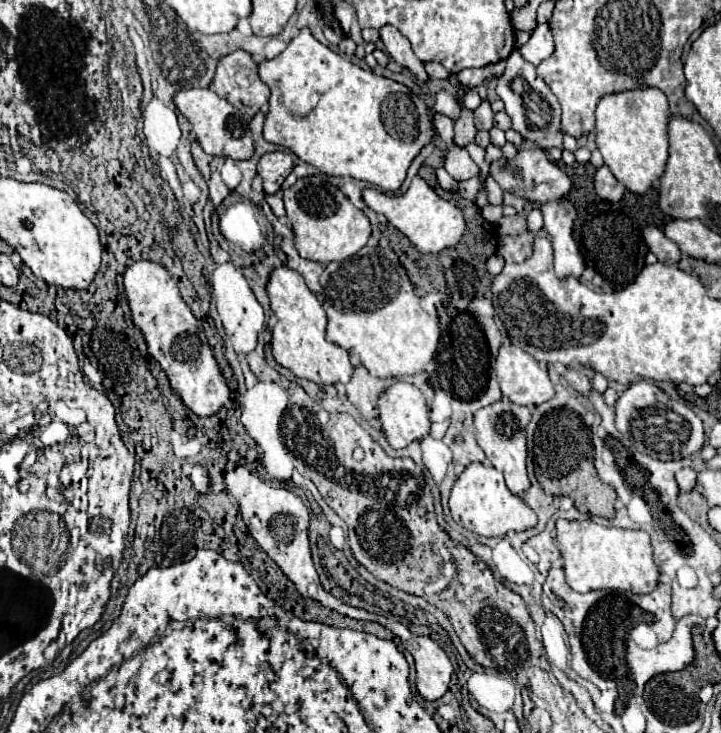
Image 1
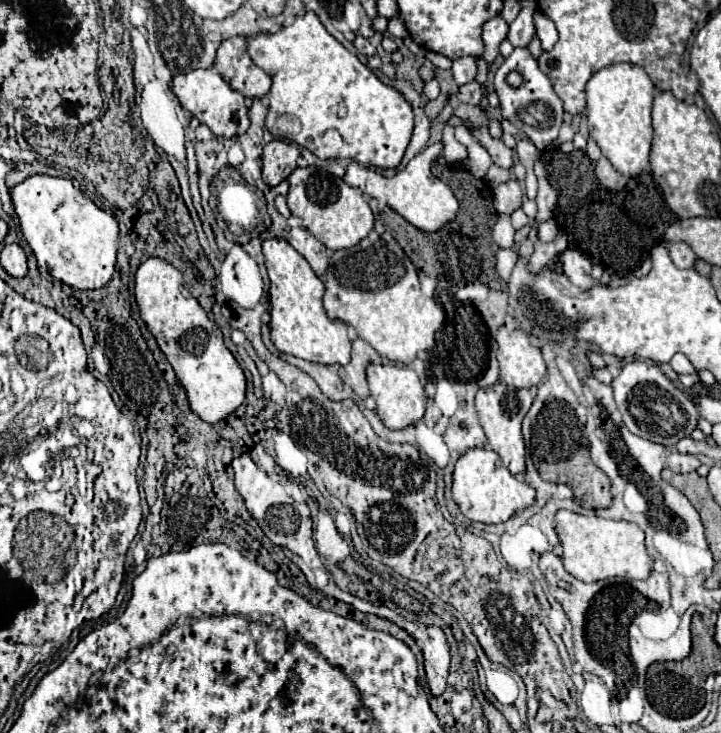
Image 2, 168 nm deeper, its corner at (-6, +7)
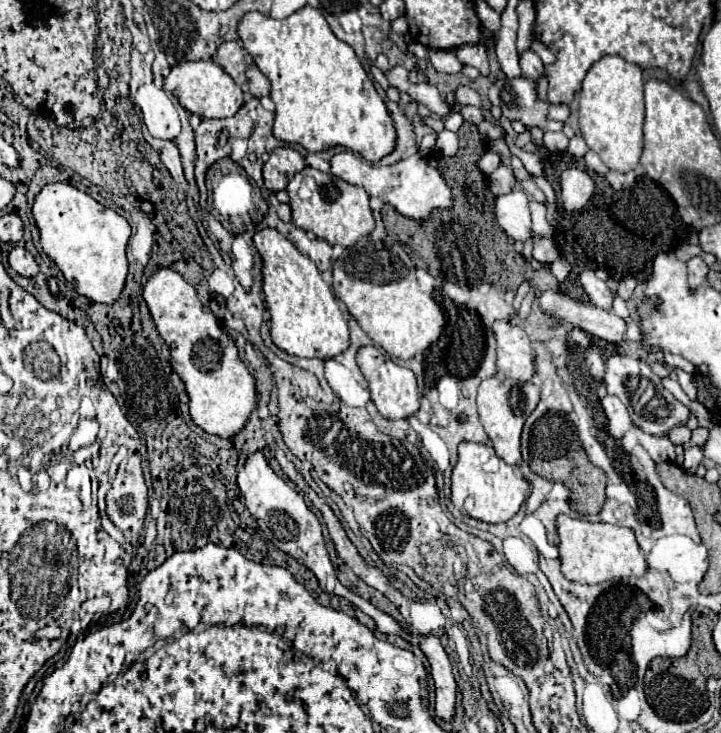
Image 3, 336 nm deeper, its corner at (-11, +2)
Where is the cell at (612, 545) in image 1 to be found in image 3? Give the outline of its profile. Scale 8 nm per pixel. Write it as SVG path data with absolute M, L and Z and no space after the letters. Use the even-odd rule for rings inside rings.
M561 514L557 516L557 534L559 534L561 572L567 580L579 584L601 584L613 578L645 576L649 568L645 554L641 552L635 540L635 532L631 528L603 524L603 522L595 524Z

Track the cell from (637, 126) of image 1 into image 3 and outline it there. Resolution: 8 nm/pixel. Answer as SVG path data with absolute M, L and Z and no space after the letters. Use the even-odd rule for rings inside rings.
M603 56L583 80L579 94L579 128L587 146L601 156L607 168L615 172L631 172L639 166L643 154L643 72L637 64L629 64L619 56Z

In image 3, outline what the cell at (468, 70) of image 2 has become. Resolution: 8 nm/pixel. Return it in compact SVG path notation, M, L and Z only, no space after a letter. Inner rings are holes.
M429 50L429 60L437 72L457 74L463 70L463 64L451 50Z

